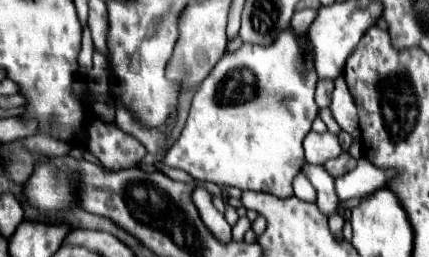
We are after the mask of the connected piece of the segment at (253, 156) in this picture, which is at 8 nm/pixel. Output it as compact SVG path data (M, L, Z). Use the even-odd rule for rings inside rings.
M287 27L269 47L243 45L237 53L225 53L209 77L199 85L187 125L181 131L179 141L169 149L165 163L187 171L197 181L215 183L223 197L227 197L227 189L223 185L237 187L241 191L271 193L279 199L291 197L293 177L305 163L303 139L311 131L311 123L319 113L313 99L315 83L317 73L313 67L313 45L307 35L295 35L291 27Z

